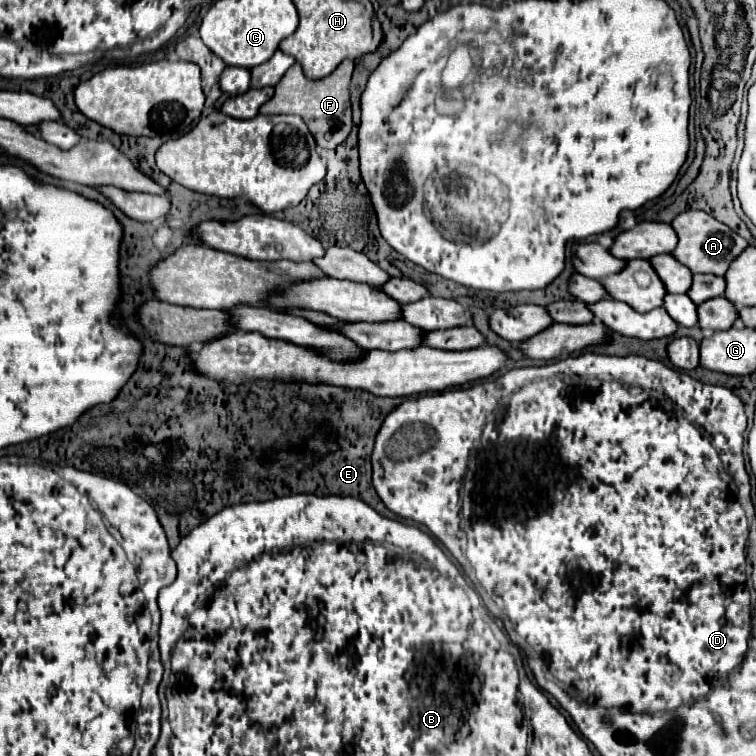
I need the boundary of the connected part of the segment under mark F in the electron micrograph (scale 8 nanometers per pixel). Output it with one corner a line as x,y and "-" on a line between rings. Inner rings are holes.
344,60
330,76
322,80
308,80
302,74
302,68
298,64
284,74
284,78
276,84
274,96
260,108
260,114
296,114
300,116
308,130
312,132
314,140
322,148
336,148
346,140
346,136
352,130
352,108
350,108
350,76
354,70
352,60

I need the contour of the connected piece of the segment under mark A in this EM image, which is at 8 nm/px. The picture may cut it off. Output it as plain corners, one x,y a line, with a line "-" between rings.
688,210
688,212
678,214
672,222
672,228
676,230
676,234
680,238
672,256
676,260
680,260
684,266
688,266
694,274
724,276
726,270
730,268
732,260
736,260
748,248
748,242
740,234
736,234
726,224
718,222
716,218
712,218
710,214
700,212
700,210

